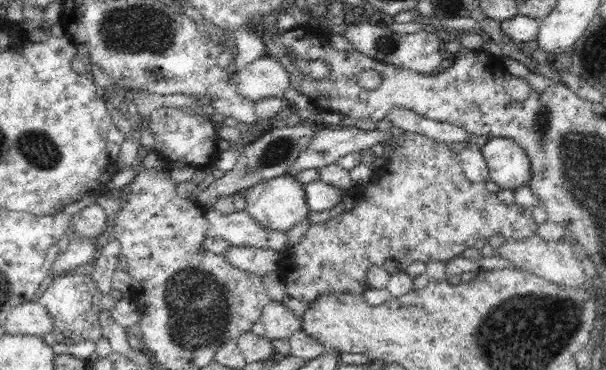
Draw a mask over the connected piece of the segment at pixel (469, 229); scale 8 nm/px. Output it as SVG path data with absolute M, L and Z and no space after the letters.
M400 132L397 133L396 142L393 146L389 148L388 153L385 155L385 163L375 170L372 179L365 185L357 184L354 186L350 193L357 195L356 206L352 208L351 212L344 212L342 215L335 216L326 222L310 225L304 238L294 244L294 246L289 247L283 254L281 265L279 267L279 273L285 280L285 292L281 300L284 306L287 306L298 318L303 318L304 310L308 310L308 306L320 298L320 294L336 294L336 292L347 292L348 294L365 294L365 291L371 288L368 277L366 277L366 272L370 266L379 266L389 272L389 274L394 274L394 272L406 272L406 268L412 264L412 262L428 262L440 261L447 262L451 258L456 258L456 256L462 255L464 250L468 250L470 246L474 246L476 240L487 240L490 236L494 234L502 234L507 240L524 240L524 238L530 238L536 234L538 230L538 222L534 219L532 215L532 209L526 209L522 206L511 204L510 206L504 205L498 198L496 194L490 193L488 189L484 188L478 183L473 183L468 179L462 170L462 165L458 160L459 153L454 152L451 146L447 142L438 142L432 140L423 134L416 134L413 132Z

